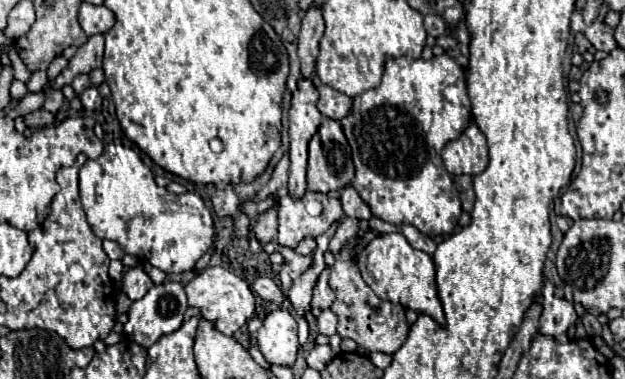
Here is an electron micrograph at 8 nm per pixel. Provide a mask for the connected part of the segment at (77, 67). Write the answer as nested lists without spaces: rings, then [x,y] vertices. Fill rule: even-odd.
[[[103,34],[91,36],[83,46],[77,48],[75,56],[69,60],[69,66],[53,80],[49,80],[49,88],[61,90],[65,84],[71,84],[71,80],[77,74],[89,74],[93,68],[101,68],[103,60]]]

